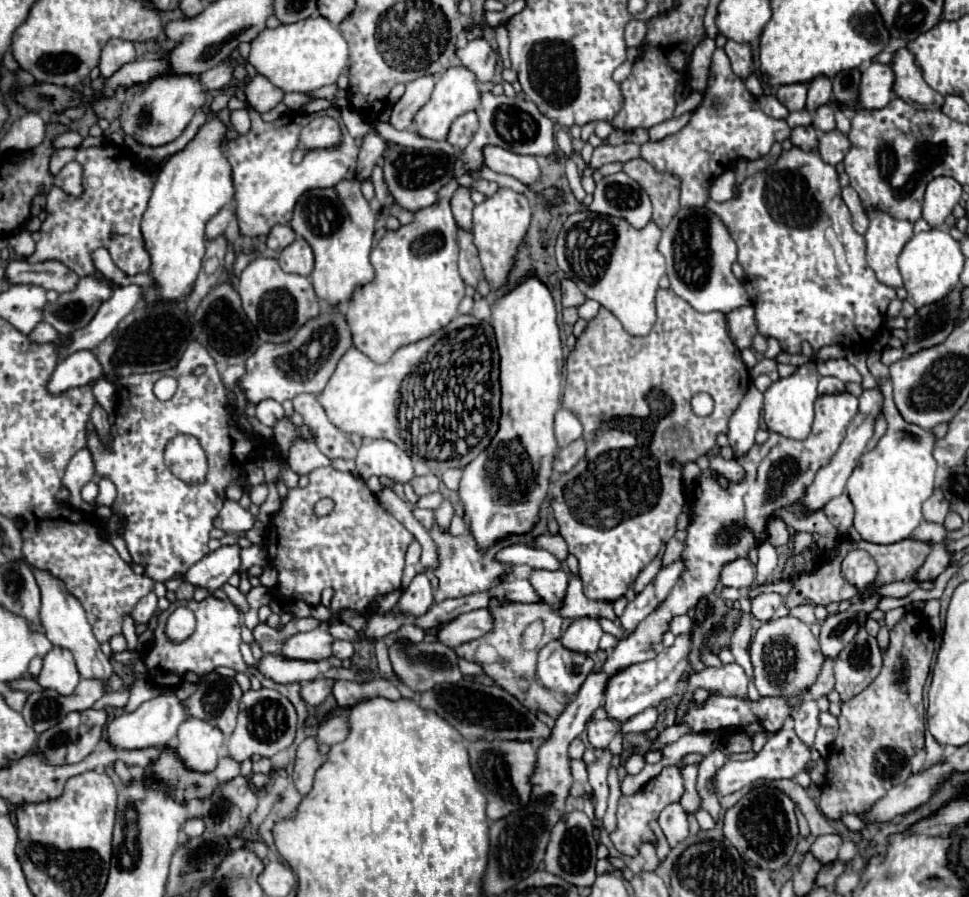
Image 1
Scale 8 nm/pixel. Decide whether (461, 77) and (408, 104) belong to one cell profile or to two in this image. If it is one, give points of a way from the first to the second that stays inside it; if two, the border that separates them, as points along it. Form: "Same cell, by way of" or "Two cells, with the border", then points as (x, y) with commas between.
Two cells, with the border (414, 129), (414, 116), (430, 100), (437, 77)

